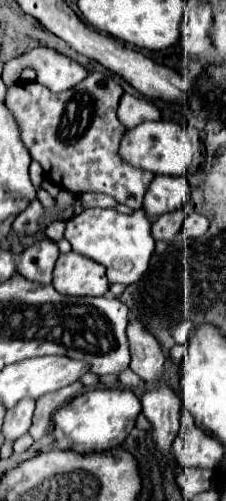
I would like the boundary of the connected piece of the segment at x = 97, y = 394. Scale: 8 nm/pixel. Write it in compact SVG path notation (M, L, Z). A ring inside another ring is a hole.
M94 389L74 397L68 405L56 409L52 417L52 437L58 449L90 455L118 447L132 431L138 413L142 411L140 399L132 391L118 389Z

